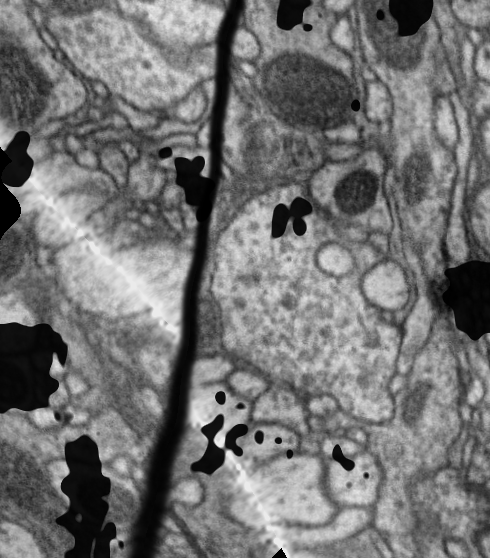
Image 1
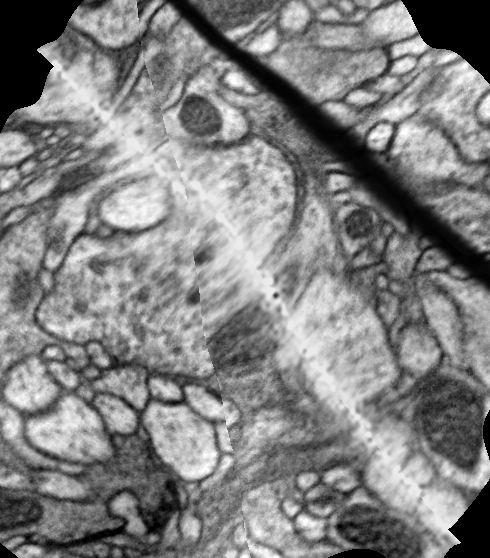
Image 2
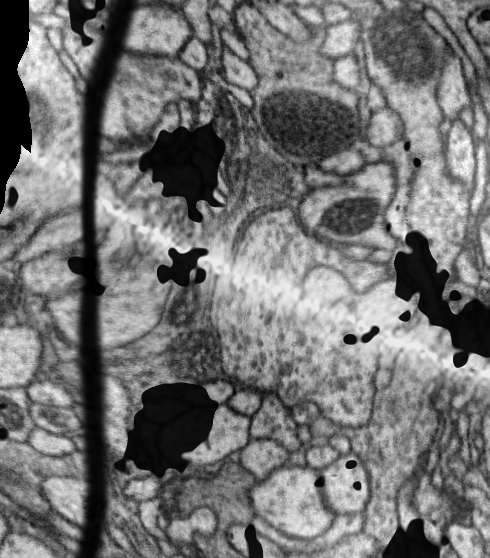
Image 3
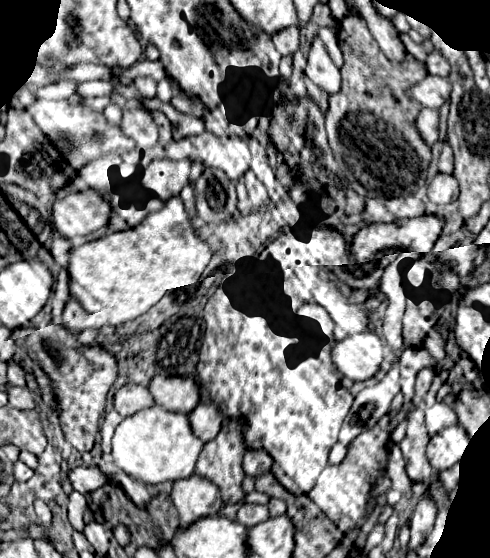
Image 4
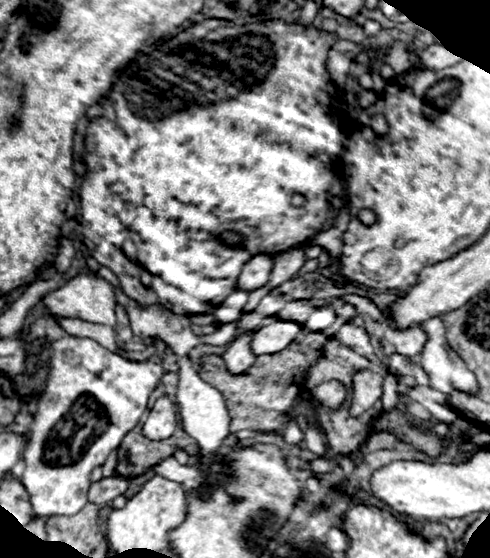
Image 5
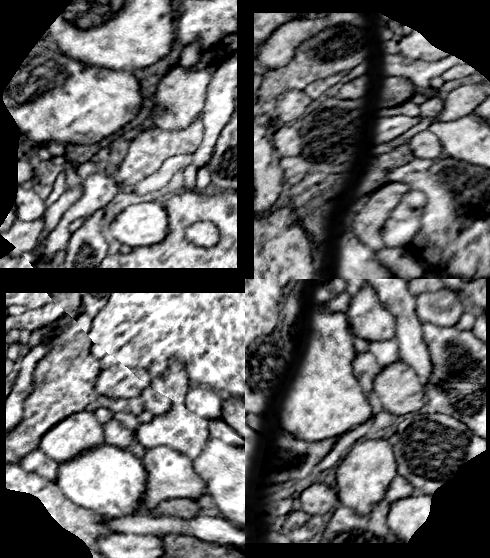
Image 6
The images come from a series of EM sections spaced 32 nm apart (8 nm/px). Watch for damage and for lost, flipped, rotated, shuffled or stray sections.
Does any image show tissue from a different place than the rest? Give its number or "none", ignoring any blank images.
5

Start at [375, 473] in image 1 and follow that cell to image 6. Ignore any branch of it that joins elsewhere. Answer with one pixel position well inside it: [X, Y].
[75, 435]

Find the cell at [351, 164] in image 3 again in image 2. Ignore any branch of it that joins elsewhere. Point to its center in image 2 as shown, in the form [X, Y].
[236, 81]

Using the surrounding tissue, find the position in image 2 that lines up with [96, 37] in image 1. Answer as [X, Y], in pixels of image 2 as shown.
[470, 223]

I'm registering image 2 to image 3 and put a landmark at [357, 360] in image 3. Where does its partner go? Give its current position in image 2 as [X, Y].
[77, 277]

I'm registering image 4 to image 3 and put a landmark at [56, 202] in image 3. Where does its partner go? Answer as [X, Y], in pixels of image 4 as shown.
[93, 141]

